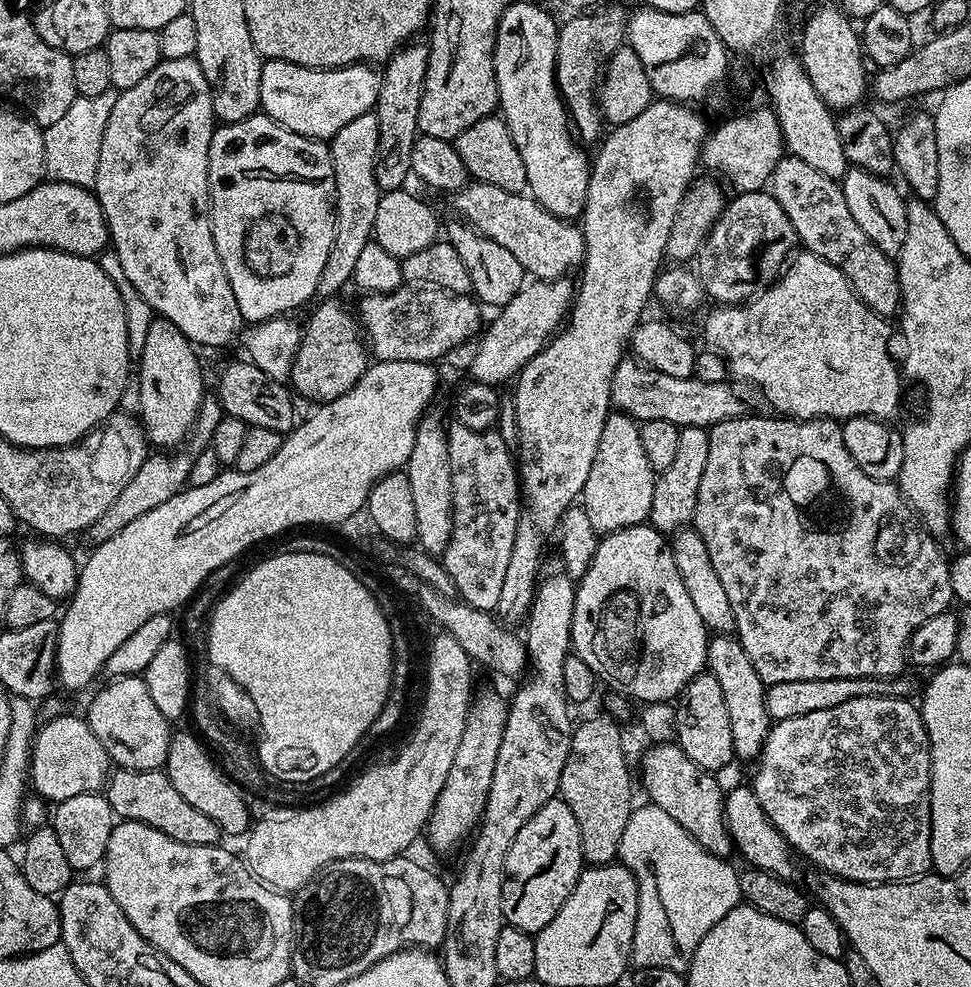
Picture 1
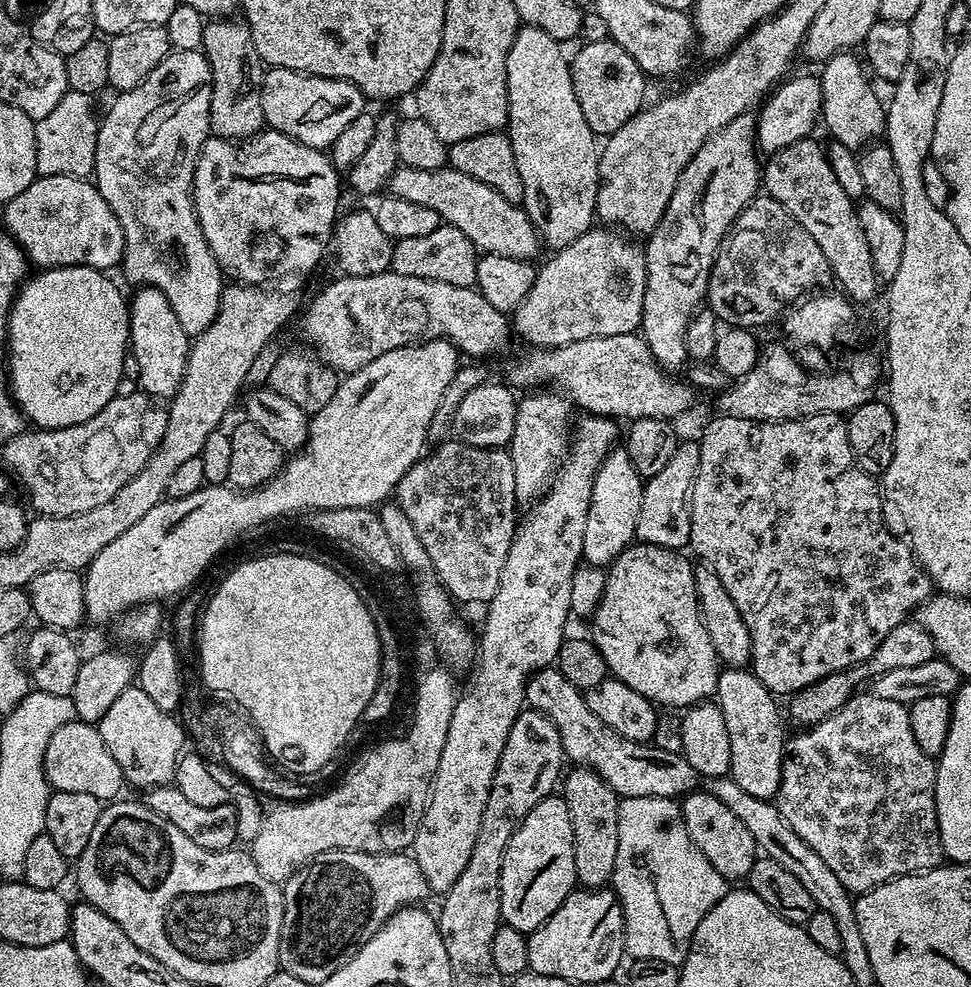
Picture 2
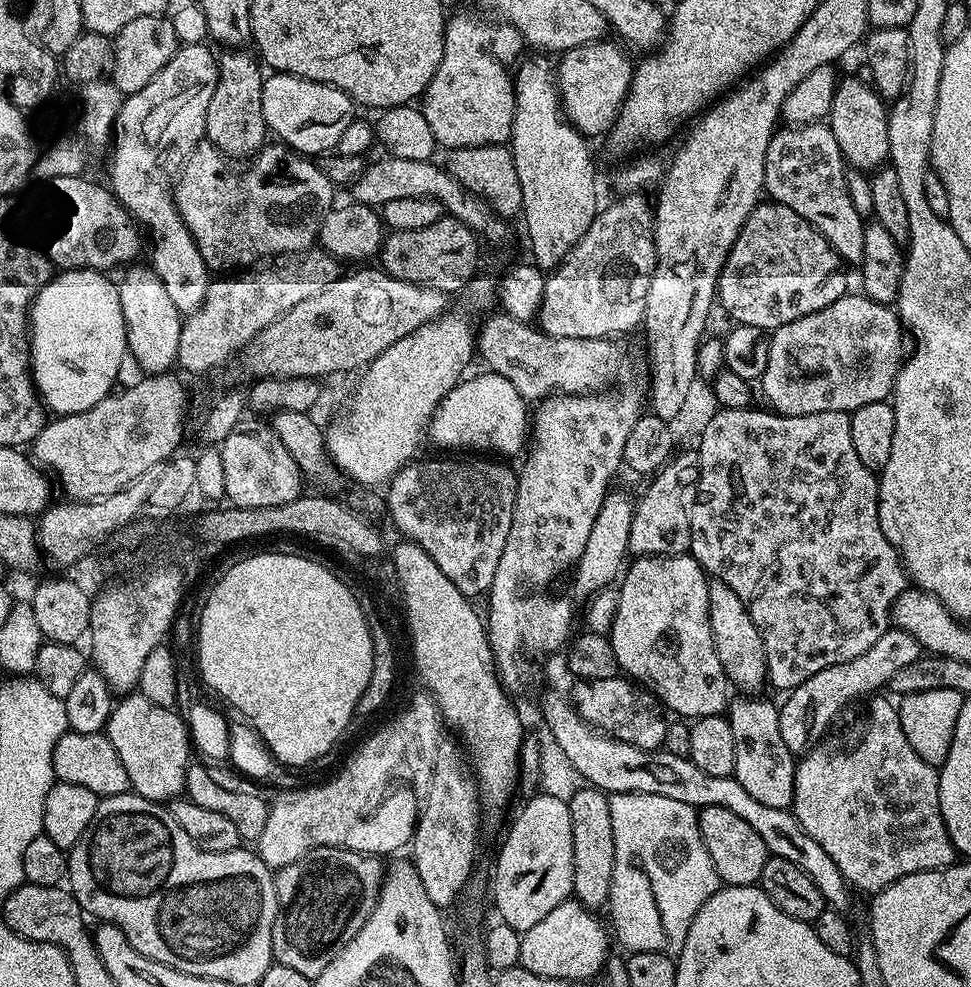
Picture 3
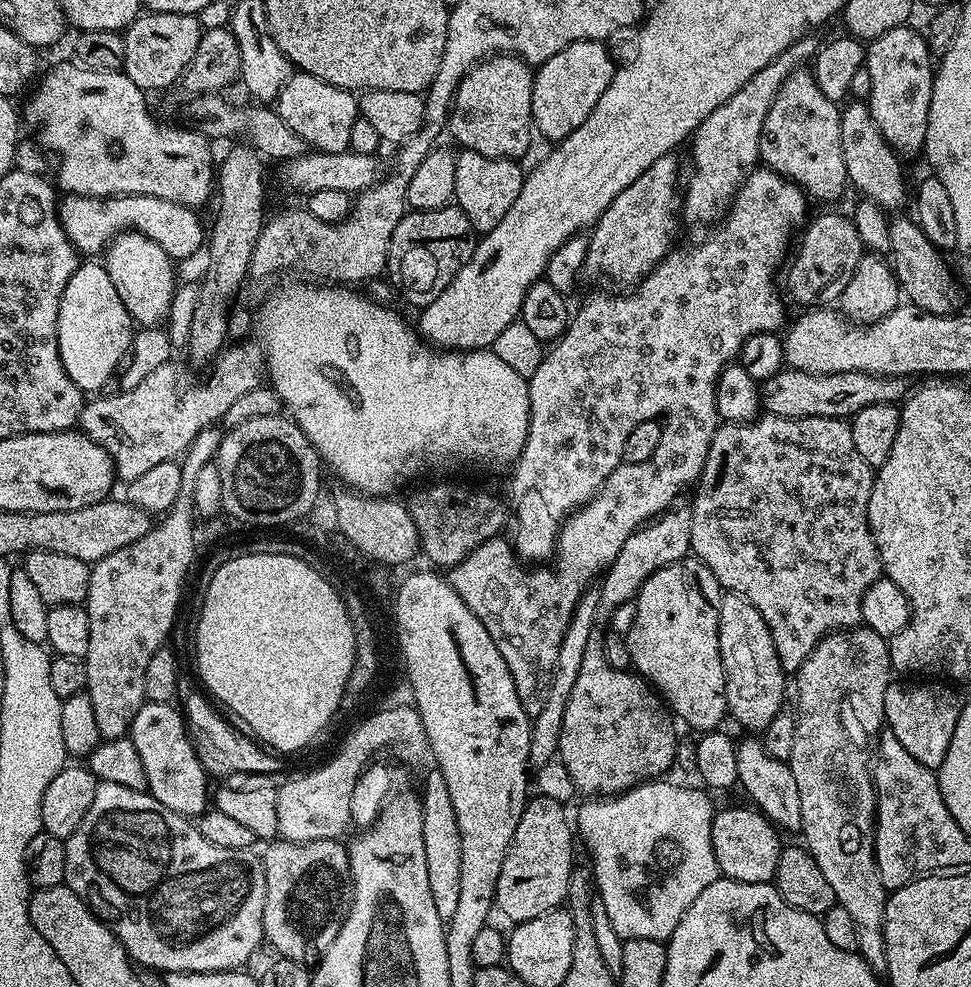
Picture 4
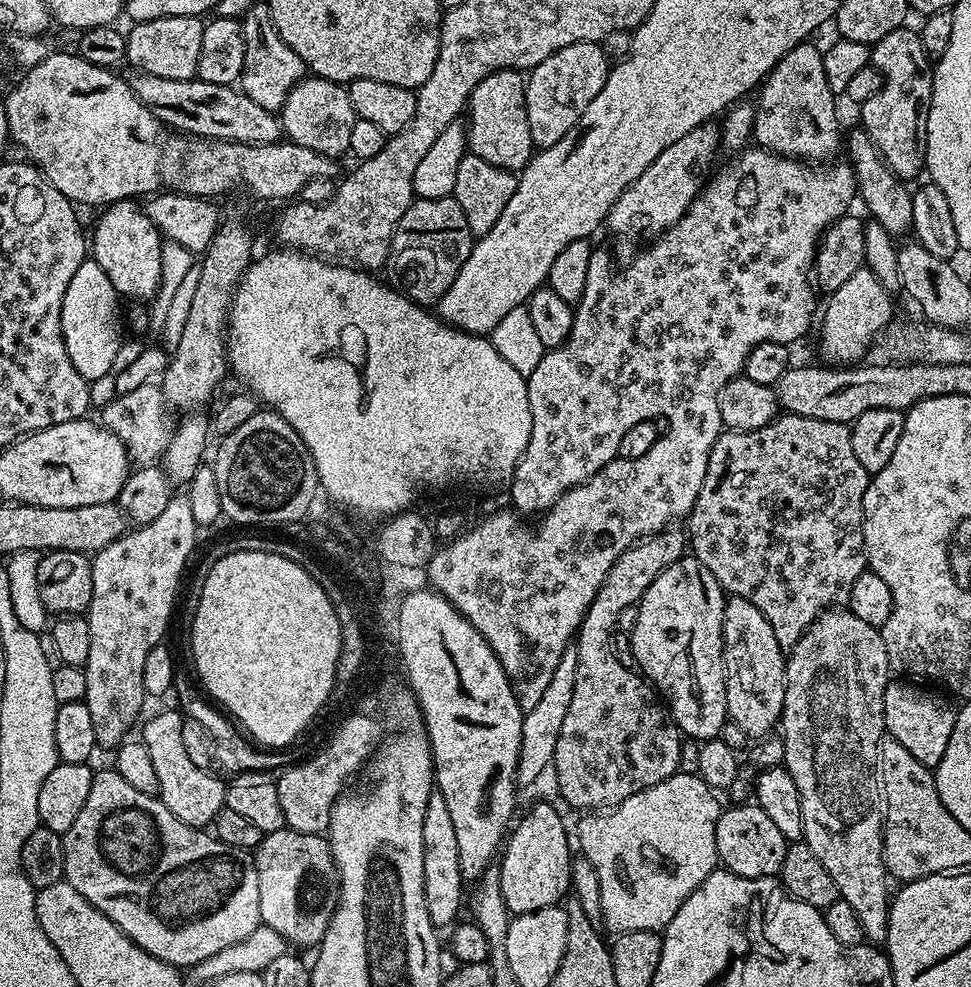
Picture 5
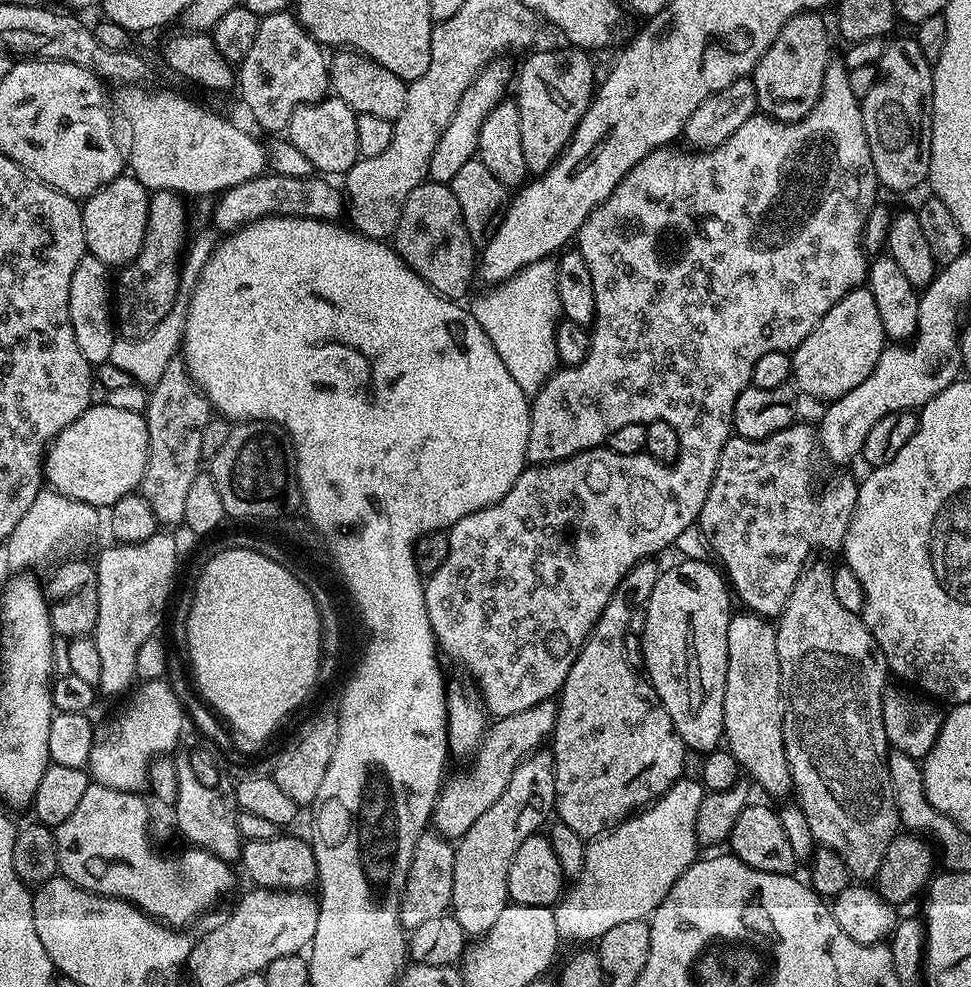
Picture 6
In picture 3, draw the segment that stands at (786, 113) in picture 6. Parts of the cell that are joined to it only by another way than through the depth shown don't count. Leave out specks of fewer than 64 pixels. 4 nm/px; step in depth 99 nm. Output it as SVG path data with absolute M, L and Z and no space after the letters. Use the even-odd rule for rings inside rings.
M796 122L792 128L777 127L770 138L770 146L766 146L766 162L764 163L764 192L775 203L785 204L799 216L811 221L813 225L829 241L832 247L840 253L845 261L852 266L859 265L864 258L865 221L854 210L854 202L850 202L848 193L848 172L842 150L838 146L838 138L834 138L831 127L824 122Z

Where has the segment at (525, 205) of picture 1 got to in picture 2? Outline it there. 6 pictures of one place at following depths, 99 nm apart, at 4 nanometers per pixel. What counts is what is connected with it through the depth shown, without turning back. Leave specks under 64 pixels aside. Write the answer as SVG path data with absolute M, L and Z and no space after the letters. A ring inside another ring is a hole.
M401 165L394 171L388 186L391 195L430 207L445 223L454 225L462 234L466 234L477 251L485 255L494 253L499 257L518 257L531 261L542 248L536 228L521 205L506 201L502 194L484 182L454 167L445 166L428 171Z

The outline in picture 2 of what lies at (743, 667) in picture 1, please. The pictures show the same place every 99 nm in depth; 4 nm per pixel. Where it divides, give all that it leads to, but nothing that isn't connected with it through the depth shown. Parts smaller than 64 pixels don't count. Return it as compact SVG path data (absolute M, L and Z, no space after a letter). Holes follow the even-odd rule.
M725 667L721 669L714 700L722 710L722 718L726 718L726 731L730 733L732 780L746 794L754 794L754 798L775 801L786 759L786 735L777 697L749 669Z

